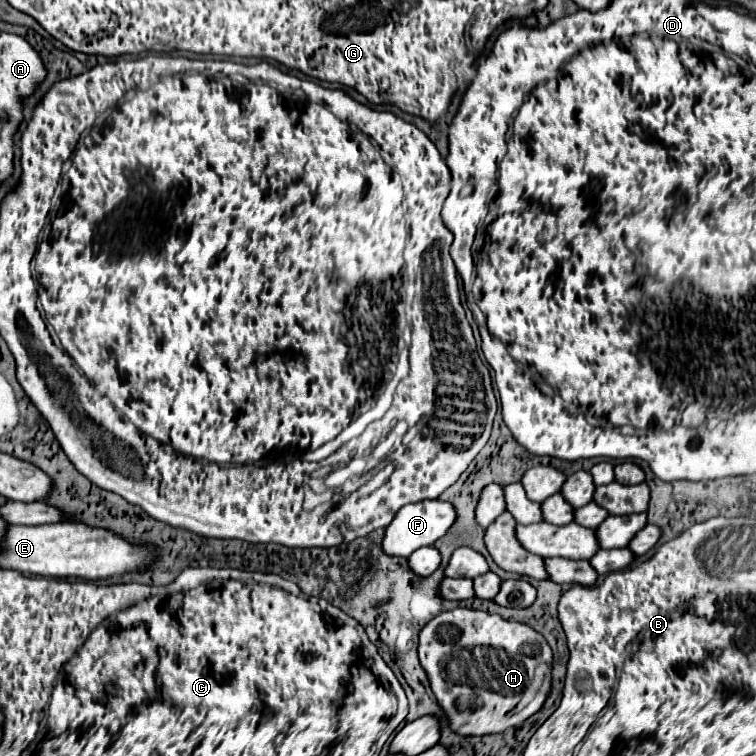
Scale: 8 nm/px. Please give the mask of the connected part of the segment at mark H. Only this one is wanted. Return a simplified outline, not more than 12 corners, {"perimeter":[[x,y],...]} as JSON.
{"perimeter":[[465,607],[417,653],[451,731],[541,709],[553,655],[529,625]]}

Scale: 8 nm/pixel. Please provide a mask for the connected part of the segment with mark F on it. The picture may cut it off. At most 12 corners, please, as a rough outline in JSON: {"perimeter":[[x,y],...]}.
{"perimeter":[[439,499],[405,505],[385,527],[383,553],[409,557],[453,525]]}

